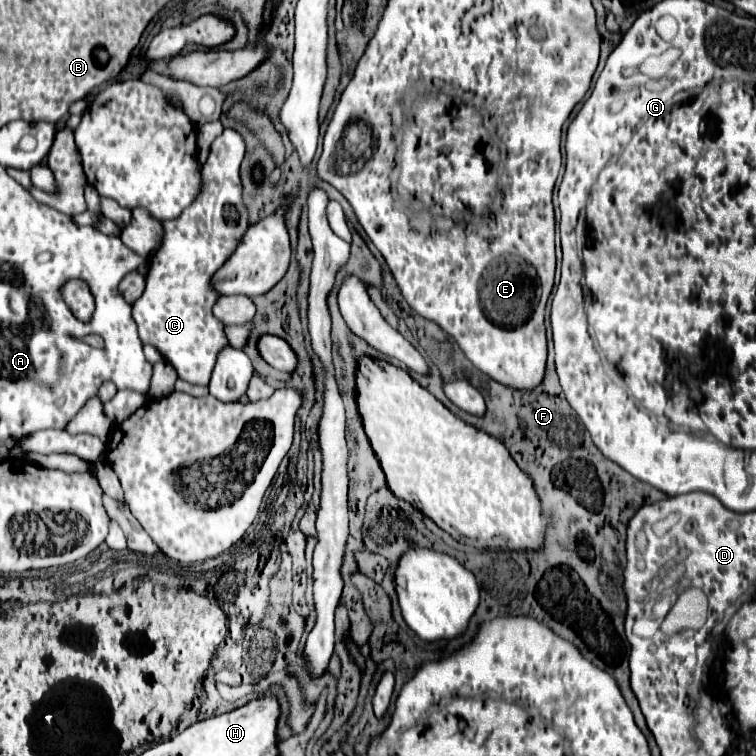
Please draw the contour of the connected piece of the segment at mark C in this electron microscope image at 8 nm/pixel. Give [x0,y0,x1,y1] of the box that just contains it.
[133,129,249,385]

